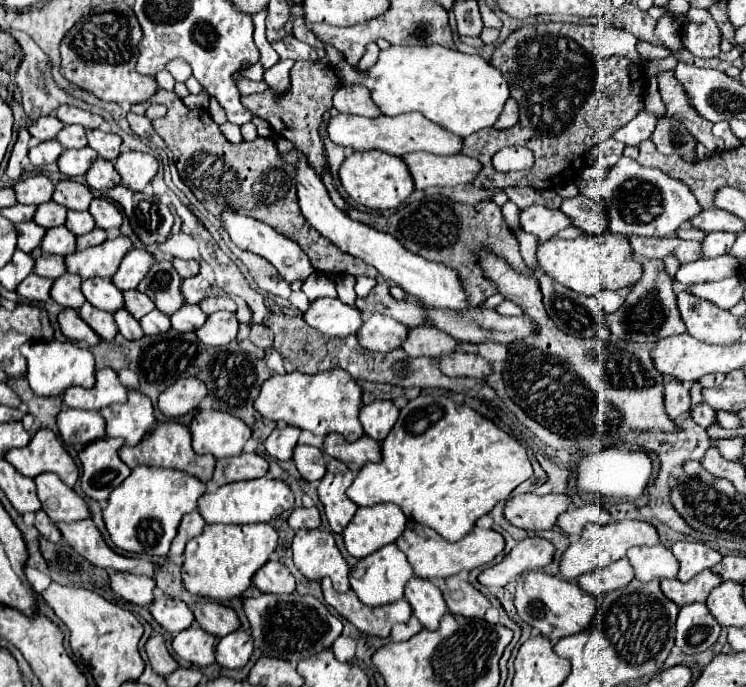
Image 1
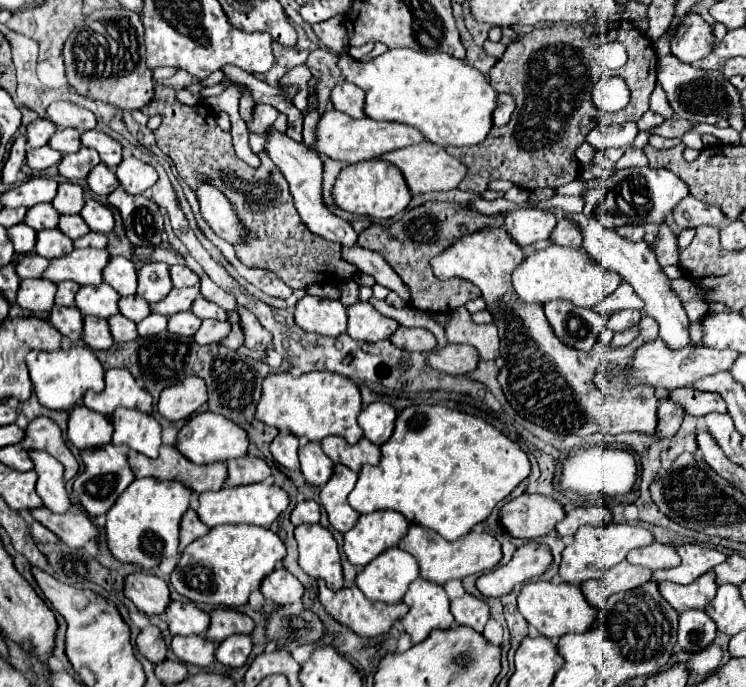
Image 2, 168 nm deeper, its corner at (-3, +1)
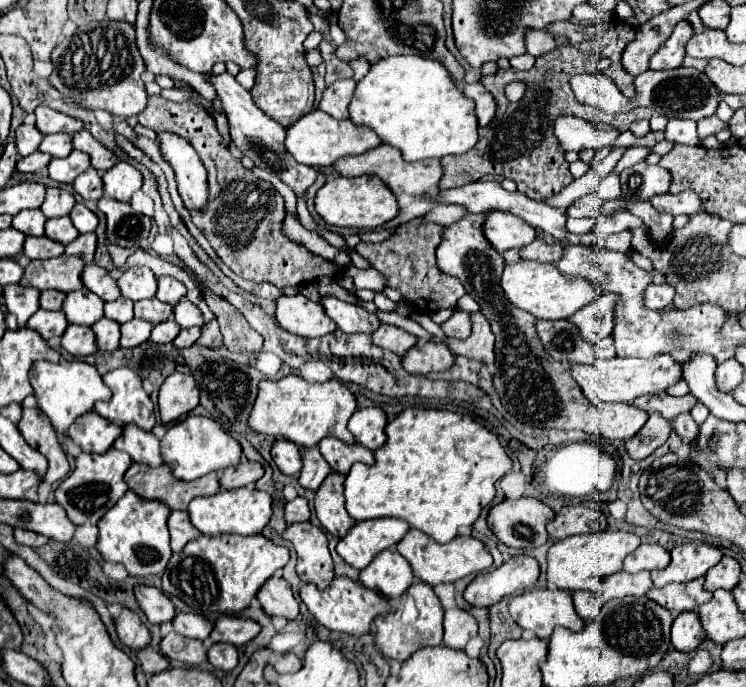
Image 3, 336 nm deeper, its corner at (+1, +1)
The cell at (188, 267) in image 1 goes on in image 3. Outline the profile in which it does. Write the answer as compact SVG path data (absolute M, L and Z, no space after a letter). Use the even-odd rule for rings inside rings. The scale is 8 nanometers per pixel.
M162 276L158 278L158 292L156 292L156 298L160 302L166 302L166 304L178 304L178 300L186 294L186 288L184 284L180 284L178 280L174 278L168 278L168 276Z

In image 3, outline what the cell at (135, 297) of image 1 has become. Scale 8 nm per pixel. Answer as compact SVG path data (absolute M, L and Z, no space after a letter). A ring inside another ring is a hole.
M118 298L114 302L106 302L104 304L104 318L108 320L114 320L118 324L124 324L128 320L132 320L132 300L124 300L124 298Z

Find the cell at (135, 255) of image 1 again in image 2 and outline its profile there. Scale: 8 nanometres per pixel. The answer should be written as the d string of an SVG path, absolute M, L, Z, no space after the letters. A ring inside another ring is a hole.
M116 256L108 262L108 268L104 268L104 280L120 292L120 296L136 294L138 288L138 270L136 264L130 258Z

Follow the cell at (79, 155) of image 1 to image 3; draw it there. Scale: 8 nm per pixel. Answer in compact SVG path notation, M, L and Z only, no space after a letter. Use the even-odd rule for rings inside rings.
M72 150L70 156L66 156L66 158L52 158L48 164L50 178L58 184L72 184L72 180L78 174L82 174L86 168L90 168L88 156L84 156L84 152L76 152L76 150Z

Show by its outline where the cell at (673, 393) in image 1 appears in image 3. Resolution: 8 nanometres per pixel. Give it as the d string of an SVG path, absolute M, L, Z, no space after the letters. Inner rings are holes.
M650 414L644 428L630 440L626 440L626 452L634 460L644 460L650 456L658 446L662 446L672 432L672 426L662 416Z

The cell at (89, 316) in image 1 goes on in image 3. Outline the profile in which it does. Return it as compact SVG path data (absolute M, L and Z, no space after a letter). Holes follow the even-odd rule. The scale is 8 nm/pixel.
M72 324L62 334L62 342L60 344L72 356L88 356L88 354L94 354L98 350L96 348L96 336L94 336L92 328L72 326Z

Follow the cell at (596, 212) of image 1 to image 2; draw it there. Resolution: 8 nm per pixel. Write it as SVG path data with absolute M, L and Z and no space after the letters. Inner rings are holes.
M566 216L558 218L558 224L550 238L554 244L560 244L560 246L582 246L582 234L578 232L578 224L568 220Z

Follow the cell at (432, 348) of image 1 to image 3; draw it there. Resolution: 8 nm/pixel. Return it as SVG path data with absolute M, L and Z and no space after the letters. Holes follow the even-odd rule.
M380 324L378 330L372 332L372 342L398 356L404 356L404 352L416 344L416 336L408 334L402 328L396 328L390 324Z

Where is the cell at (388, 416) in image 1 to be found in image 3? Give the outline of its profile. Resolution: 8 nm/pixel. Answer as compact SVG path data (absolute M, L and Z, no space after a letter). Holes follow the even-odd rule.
M378 406L358 408L348 422L348 430L354 434L356 442L370 448L372 452L386 442L384 426L386 426L386 414Z

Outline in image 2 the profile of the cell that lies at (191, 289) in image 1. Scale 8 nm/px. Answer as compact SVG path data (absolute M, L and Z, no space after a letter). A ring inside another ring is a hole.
M186 286L186 288L174 288L170 292L170 296L166 296L166 300L162 300L160 304L150 304L152 312L160 312L160 314L176 314L176 312L184 312L190 310L192 302L196 300L196 296L200 294L198 286Z

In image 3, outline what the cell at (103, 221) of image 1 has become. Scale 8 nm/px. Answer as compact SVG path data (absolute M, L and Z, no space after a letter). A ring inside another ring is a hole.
M76 204L70 212L70 220L76 226L78 232L94 232L98 226L98 218L94 212L90 212L84 204Z

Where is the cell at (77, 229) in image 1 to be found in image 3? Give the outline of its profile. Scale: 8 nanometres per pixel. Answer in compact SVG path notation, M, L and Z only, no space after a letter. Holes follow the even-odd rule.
M64 216L64 218L52 218L46 222L46 236L66 246L72 240L76 240L78 232L76 232L74 224L68 220L68 216Z

